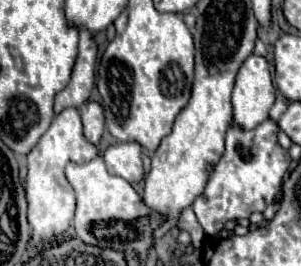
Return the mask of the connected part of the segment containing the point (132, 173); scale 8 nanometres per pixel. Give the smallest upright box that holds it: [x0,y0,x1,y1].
[103,143,145,183]

